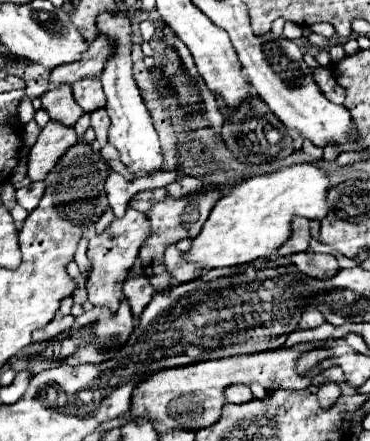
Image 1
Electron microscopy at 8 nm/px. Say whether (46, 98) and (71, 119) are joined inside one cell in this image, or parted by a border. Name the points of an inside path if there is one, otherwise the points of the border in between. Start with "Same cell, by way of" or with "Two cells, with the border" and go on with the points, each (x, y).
Same cell, by way of (58, 109)

